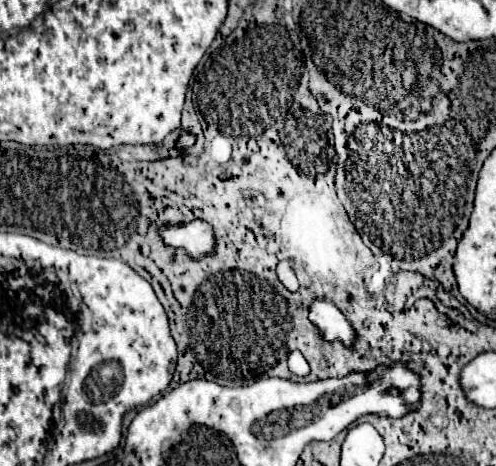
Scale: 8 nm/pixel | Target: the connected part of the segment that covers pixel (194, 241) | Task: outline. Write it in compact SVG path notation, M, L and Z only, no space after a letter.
M194 220L182 226L162 228L162 238L170 246L184 248L192 258L200 258L210 254L214 248L214 230L204 220Z

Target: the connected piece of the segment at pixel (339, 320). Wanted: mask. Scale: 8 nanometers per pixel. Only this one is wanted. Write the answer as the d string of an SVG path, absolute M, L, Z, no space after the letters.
M314 300L310 304L310 320L314 326L318 326L320 334L326 340L340 340L344 344L352 344L354 332L348 324L348 320L342 316L342 312L334 306L328 304L326 300Z

